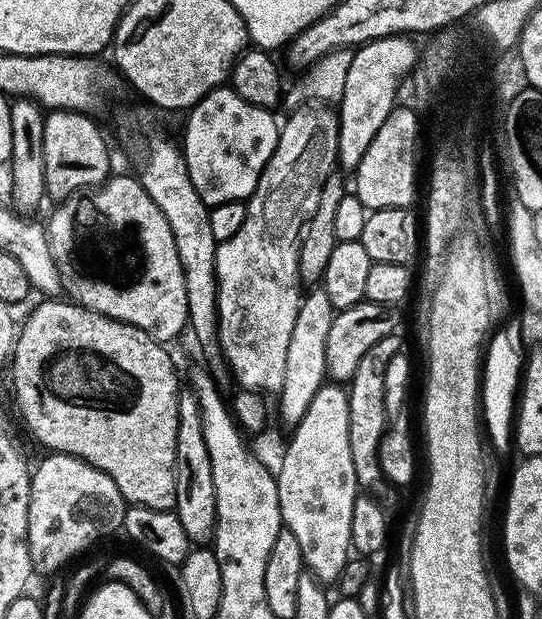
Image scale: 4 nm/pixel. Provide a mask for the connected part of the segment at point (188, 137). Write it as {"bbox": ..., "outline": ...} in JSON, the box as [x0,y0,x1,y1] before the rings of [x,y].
{"bbox":[182,86,281,209],"outline":[[[228,86],[217,88],[187,113],[188,129],[182,142],[184,161],[194,190],[209,209],[224,203],[247,202],[258,190],[258,182],[280,141],[281,125],[272,116],[267,108],[250,106],[246,98]]]}

